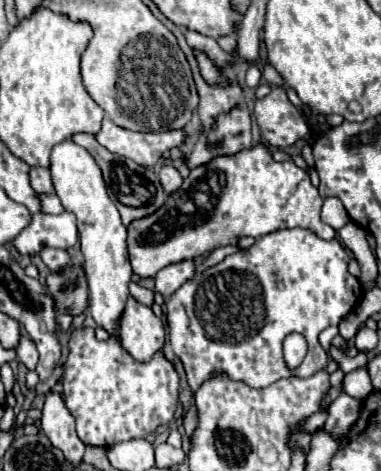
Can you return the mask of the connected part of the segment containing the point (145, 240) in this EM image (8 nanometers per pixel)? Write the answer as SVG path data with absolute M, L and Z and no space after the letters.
M260 143L228 157L214 157L212 161L208 161L208 165L200 165L192 169L190 175L184 179L182 187L176 193L170 193L168 201L156 213L142 219L134 219L126 227L128 257L134 273L146 279L146 277L154 277L166 265L184 259L196 259L222 245L234 245L242 235L252 235L254 239L258 239L278 229L302 227L302 229L310 229L322 239L334 239L336 231L320 221L320 207L322 207L322 197L318 195L318 189L310 183L308 173L296 167L294 161L276 163L268 147Z

